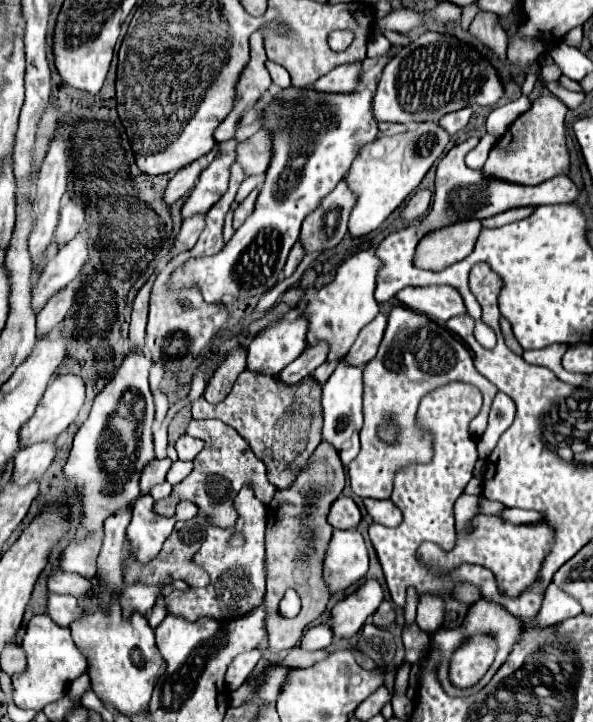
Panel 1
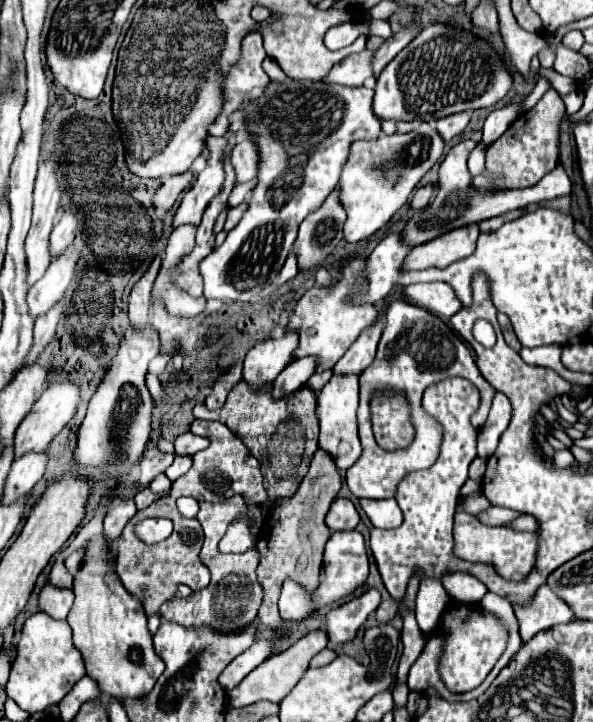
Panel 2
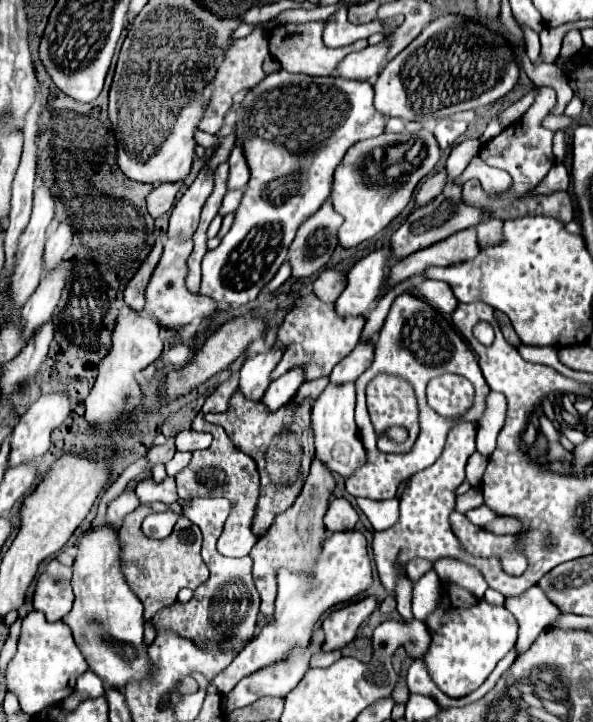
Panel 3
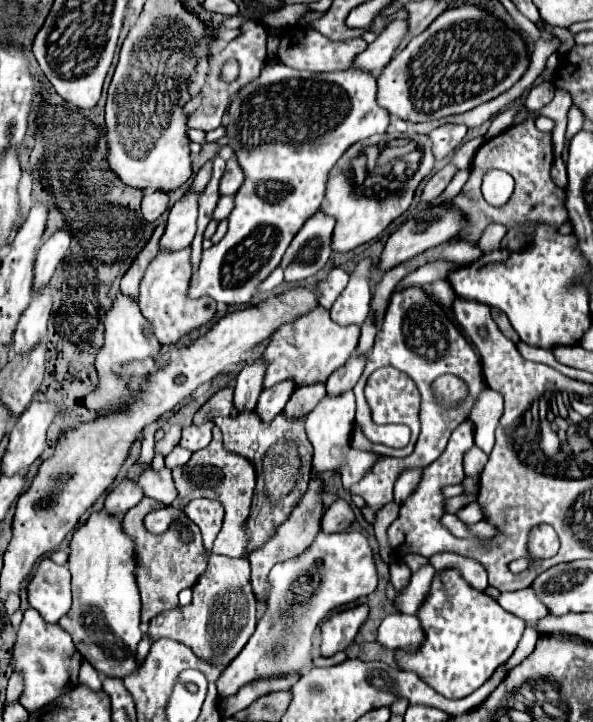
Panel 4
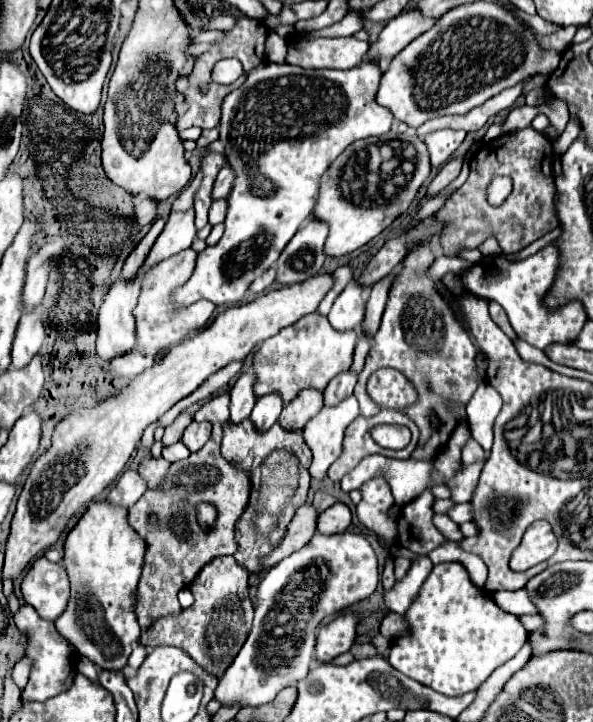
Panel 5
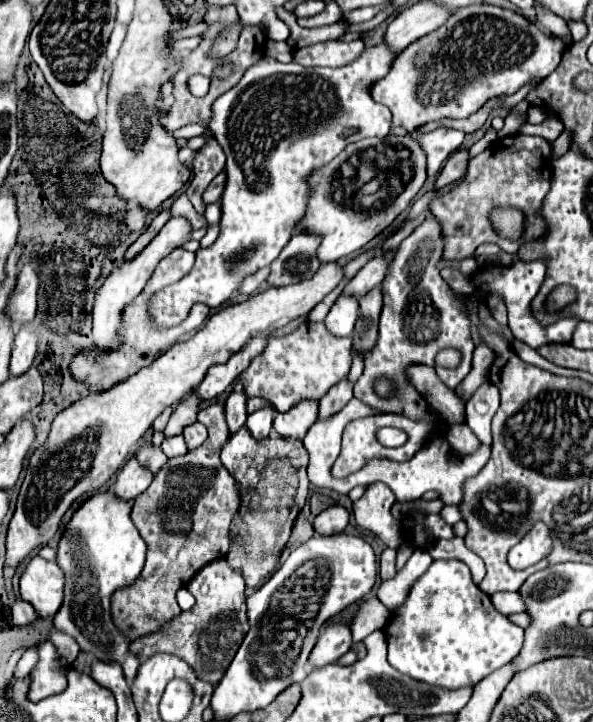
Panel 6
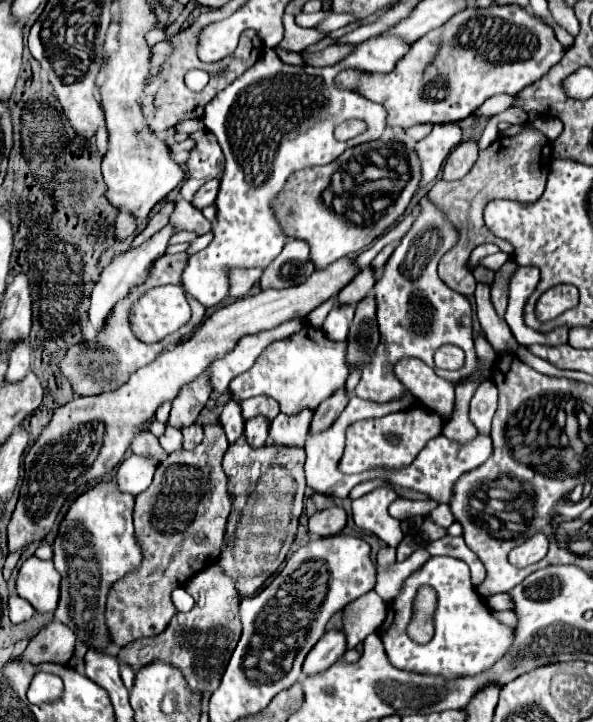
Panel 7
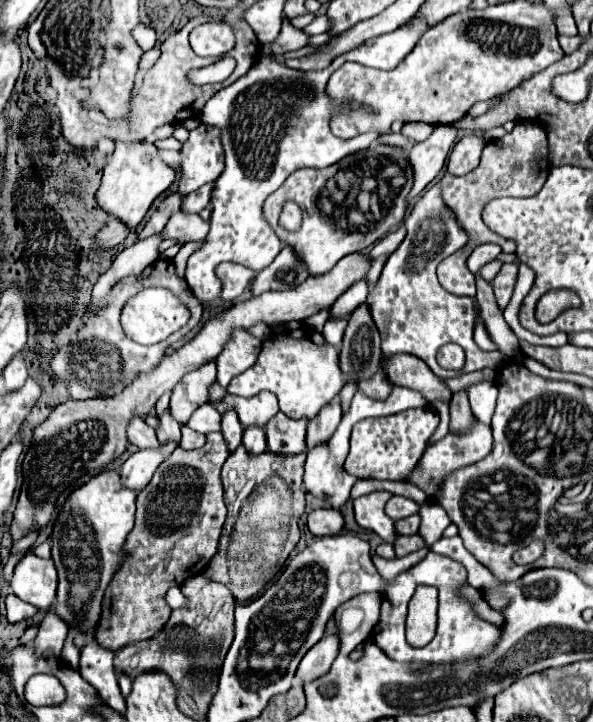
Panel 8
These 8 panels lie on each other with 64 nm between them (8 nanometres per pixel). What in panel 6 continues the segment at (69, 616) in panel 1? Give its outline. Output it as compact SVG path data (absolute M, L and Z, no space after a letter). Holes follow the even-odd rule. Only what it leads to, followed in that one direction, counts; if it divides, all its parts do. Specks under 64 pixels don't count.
M34 556L20 576L20 598L30 602L38 616L52 618L64 600L64 574L58 564Z

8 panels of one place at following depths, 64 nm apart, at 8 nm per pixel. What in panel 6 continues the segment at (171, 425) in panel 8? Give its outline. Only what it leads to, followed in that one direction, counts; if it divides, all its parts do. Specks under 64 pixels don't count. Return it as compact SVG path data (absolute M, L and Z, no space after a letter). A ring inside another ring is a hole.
M172 436L162 442L162 450L168 458L172 458L172 456L182 456L188 448L184 444L184 436Z

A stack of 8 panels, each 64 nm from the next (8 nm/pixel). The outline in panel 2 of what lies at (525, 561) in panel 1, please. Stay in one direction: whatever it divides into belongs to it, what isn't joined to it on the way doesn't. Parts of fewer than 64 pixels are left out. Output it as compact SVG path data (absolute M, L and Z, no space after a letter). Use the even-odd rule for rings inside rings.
M456 511L454 514L454 554L470 562L492 562L500 576L506 580L524 580L534 568L536 560L536 532L514 532L502 526L484 526L472 514Z

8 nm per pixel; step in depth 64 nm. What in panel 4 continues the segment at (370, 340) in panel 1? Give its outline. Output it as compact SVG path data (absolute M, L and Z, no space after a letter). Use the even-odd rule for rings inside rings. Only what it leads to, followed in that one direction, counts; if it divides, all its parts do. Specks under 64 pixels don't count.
M352 356L352 360L348 360L348 364L344 364L344 368L338 368L326 382L326 392L330 396L338 396L344 394L348 390L354 388L354 384L358 382L362 370L364 370L366 358L364 356Z

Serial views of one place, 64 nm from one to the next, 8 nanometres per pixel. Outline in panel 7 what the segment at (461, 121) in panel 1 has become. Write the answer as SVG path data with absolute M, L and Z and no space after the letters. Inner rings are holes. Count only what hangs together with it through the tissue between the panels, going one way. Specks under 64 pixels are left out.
M438 124L424 140L420 140L414 146L414 152L418 154L418 160L420 160L420 170L422 170L420 188L436 180L446 156L460 142L462 142L462 130L458 128L458 124Z

